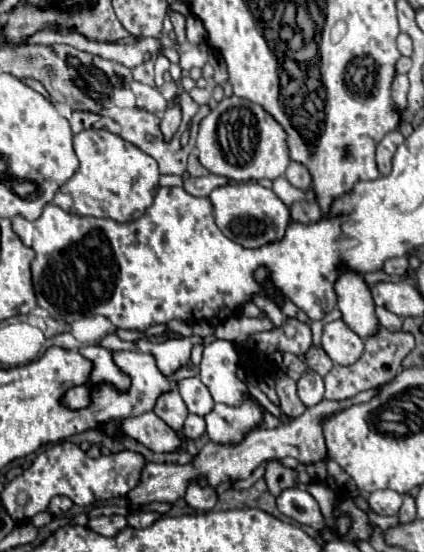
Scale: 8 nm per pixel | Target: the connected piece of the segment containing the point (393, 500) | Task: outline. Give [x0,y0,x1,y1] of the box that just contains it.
[367,490,403,516]

